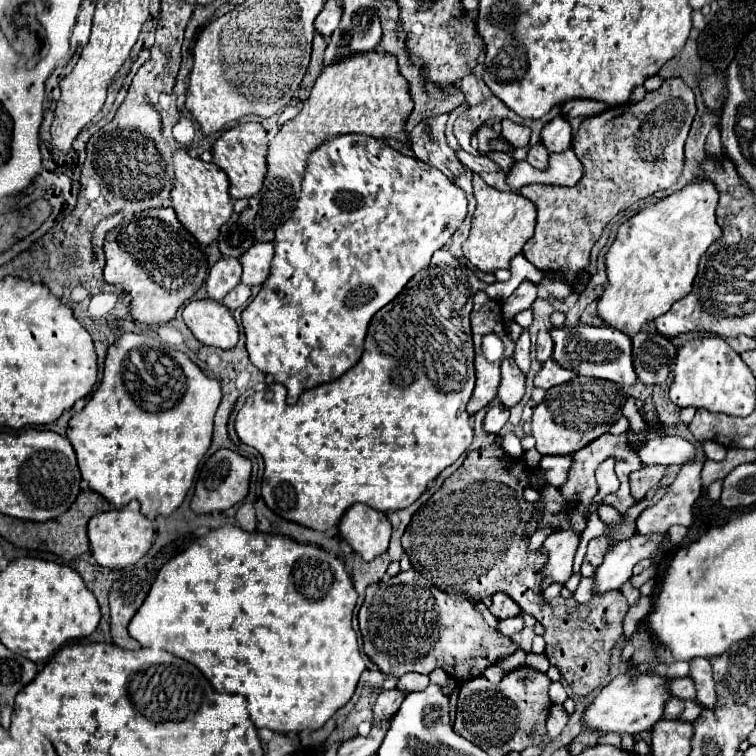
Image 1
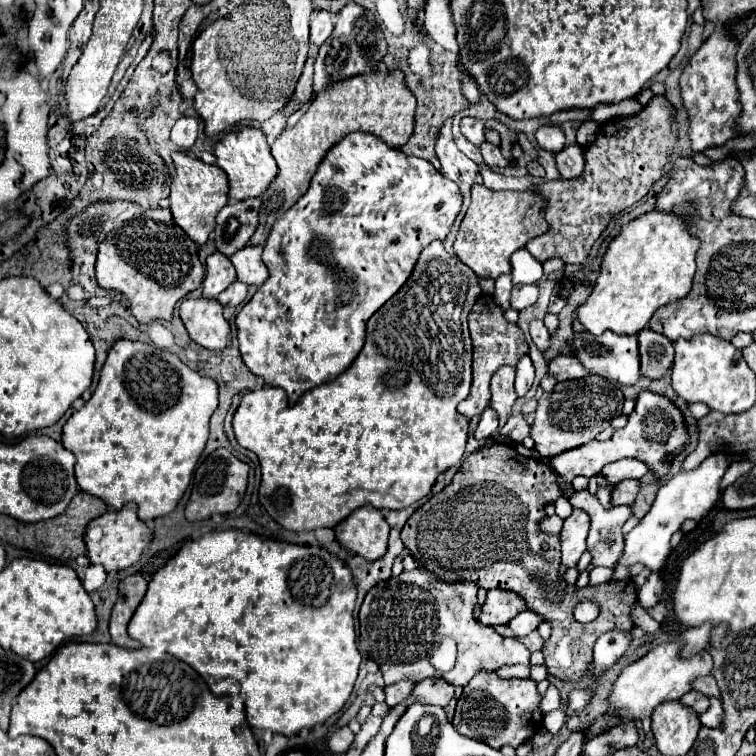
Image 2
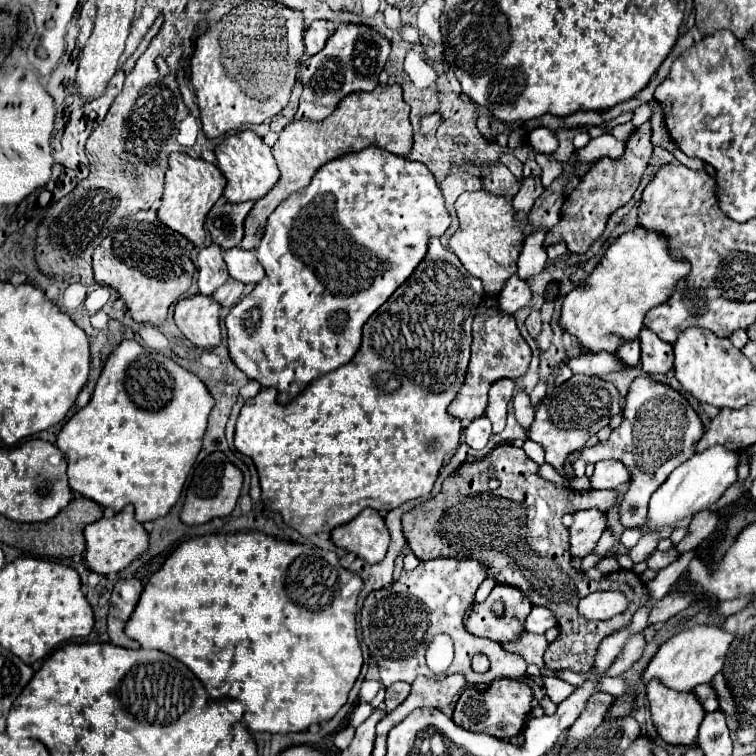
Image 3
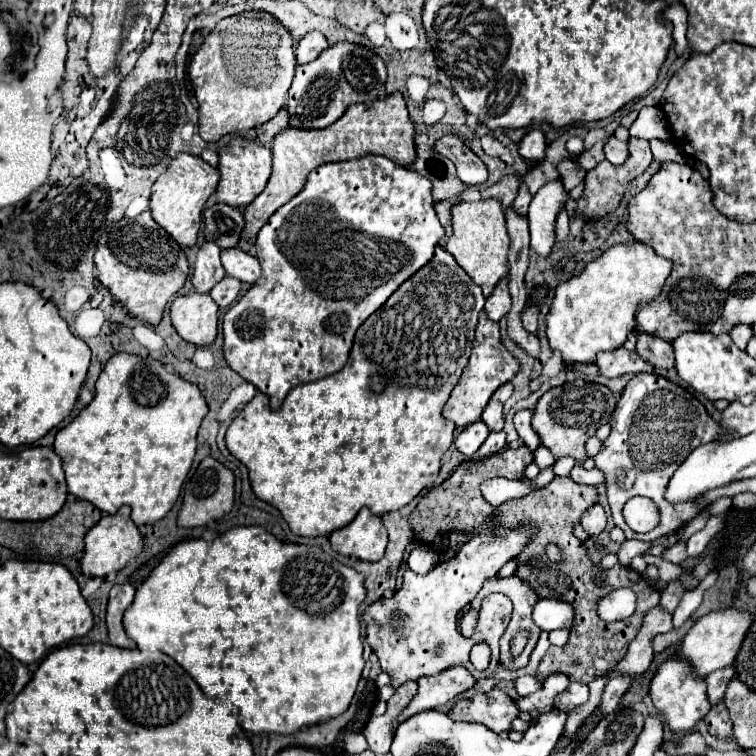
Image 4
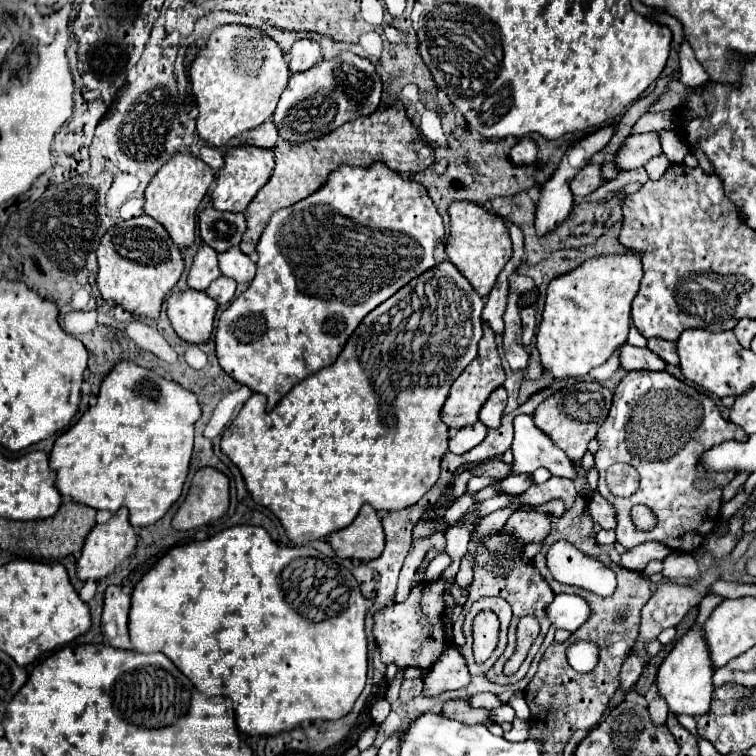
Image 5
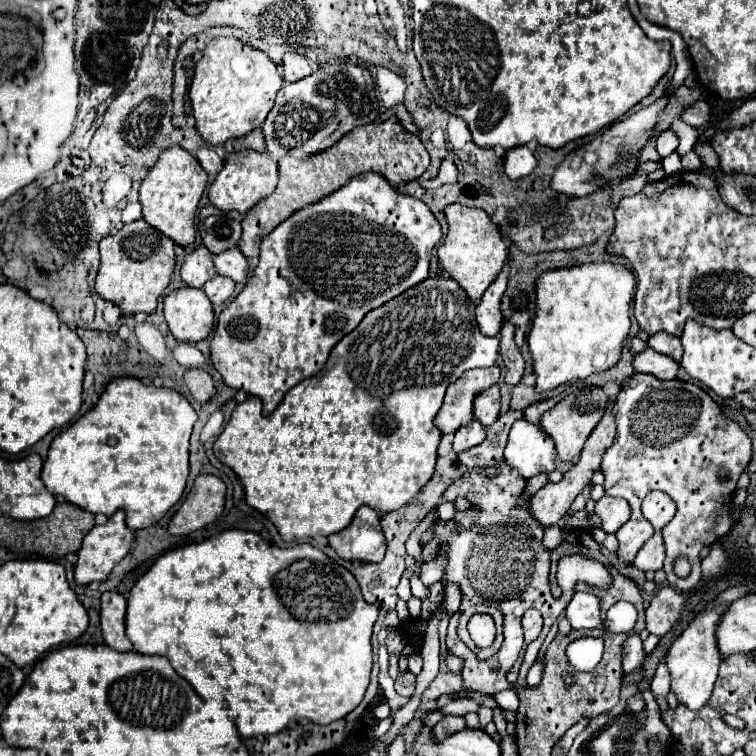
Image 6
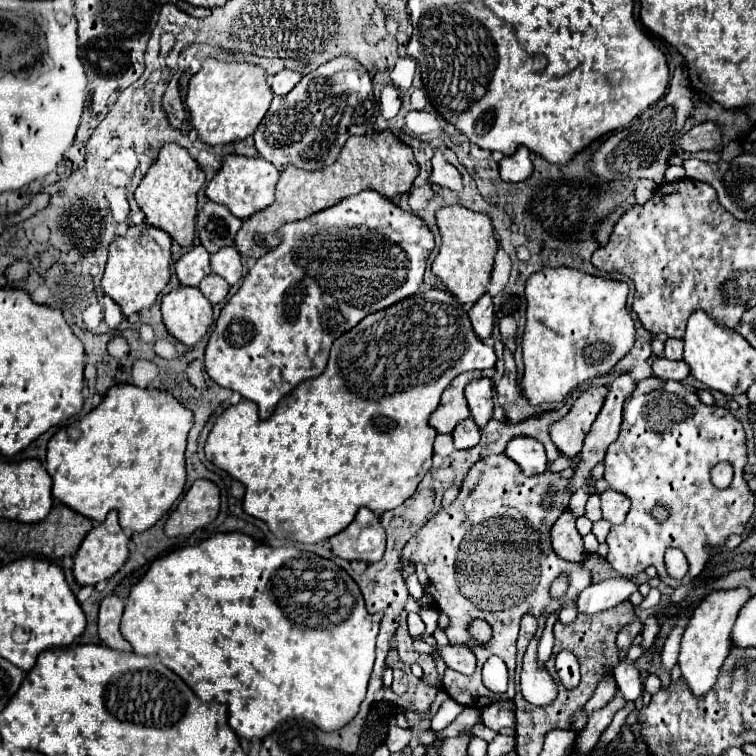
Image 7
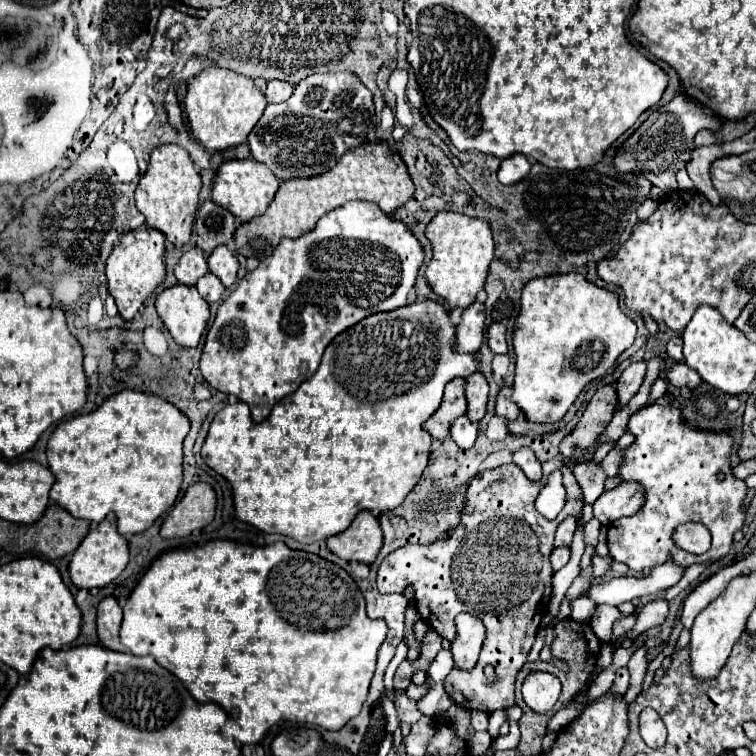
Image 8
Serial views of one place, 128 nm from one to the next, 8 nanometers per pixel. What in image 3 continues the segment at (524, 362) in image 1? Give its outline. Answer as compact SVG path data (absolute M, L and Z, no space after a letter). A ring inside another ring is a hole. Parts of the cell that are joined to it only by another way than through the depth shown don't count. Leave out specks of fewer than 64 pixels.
M518 392L518 394L514 396L514 416L516 416L518 424L520 424L524 430L530 428L530 424L532 424L532 420L534 420L534 408L532 408L530 398L528 398L526 392Z

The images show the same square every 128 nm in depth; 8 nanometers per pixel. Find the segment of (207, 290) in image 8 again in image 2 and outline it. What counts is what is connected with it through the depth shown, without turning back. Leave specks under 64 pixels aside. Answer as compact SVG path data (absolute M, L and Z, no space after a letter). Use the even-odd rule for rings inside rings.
M232 282L224 292L220 292L216 296L216 300L222 304L222 306L240 306L246 298L246 292L248 292L248 286L244 282Z

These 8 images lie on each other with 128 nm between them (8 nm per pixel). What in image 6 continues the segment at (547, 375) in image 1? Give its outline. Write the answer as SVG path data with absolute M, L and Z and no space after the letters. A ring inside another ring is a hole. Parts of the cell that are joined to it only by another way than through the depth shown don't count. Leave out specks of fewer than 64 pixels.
M650 348L650 350L646 350L646 352L636 354L636 358L634 358L634 368L636 368L636 372L654 374L654 376L660 378L660 380L674 380L676 374L678 374L680 364L674 362L672 358L662 356L662 354L658 354L656 350Z

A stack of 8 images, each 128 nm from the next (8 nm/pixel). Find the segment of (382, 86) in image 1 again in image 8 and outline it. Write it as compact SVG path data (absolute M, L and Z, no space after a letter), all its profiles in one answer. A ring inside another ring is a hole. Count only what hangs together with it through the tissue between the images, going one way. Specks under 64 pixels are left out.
M386 142L366 144L358 146L356 150L348 150L338 162L336 168L332 168L328 174L320 174L316 178L294 178L288 182L282 182L272 204L268 210L242 224L234 232L234 244L238 254L244 258L266 258L272 254L282 238L298 238L312 230L320 216L344 206L348 200L366 200L374 202L384 210L384 214L392 214L400 206L404 206L414 194L414 184L408 176L408 170L398 154L390 152Z

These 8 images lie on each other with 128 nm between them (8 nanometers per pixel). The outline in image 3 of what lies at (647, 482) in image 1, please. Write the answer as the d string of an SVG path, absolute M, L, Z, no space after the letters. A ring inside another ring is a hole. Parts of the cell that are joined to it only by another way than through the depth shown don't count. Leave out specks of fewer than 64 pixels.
M500 444L482 460L464 462L442 482L438 496L408 510L402 516L402 530L418 560L444 556L464 558L472 554L474 558L488 562L488 576L496 578L498 584L512 584L520 588L532 604L550 608L562 630L558 640L554 640L544 652L544 666L550 670L568 668L574 672L588 672L594 666L600 642L608 634L626 628L636 610L650 600L646 584L642 584L632 570L626 570L626 574L624 570L616 570L604 574L600 580L590 580L584 572L572 566L570 534L562 524L562 516L588 508L608 510L614 504L614 490L592 488L586 492L574 492L548 482L538 476L538 464L534 464L522 448ZM490 478L500 480L496 492L488 488ZM596 590L624 590L630 602L628 610L608 622L586 620L578 614L578 602Z

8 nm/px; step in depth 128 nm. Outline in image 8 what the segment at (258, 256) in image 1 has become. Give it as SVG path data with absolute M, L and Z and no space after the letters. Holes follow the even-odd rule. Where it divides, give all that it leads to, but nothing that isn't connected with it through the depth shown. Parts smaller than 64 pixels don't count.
M218 246L210 256L208 256L208 268L214 276L222 280L224 286L232 286L236 282L236 272L238 272L238 260L234 252L228 246Z

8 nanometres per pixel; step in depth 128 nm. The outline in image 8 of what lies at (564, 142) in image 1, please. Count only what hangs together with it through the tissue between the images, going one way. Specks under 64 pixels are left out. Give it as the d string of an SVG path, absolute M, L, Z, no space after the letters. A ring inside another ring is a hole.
M514 154L506 160L502 160L502 164L498 168L498 180L502 184L520 182L520 178L524 178L524 174L528 174L528 170L530 170L530 162L522 154Z

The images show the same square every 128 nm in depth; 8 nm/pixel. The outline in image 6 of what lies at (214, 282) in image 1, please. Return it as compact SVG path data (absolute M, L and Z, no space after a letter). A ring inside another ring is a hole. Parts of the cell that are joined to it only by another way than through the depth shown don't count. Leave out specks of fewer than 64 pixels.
M198 246L194 252L190 252L184 258L184 264L180 268L180 276L188 286L202 288L204 282L208 282L210 278L216 276L216 270L212 264L212 254L204 246Z

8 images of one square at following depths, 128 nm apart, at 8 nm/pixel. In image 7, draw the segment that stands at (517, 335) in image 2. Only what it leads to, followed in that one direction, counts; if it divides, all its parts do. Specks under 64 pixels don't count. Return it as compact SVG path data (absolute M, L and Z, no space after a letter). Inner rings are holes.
M464 372L448 384L448 388L442 392L442 400L434 414L430 416L428 424L438 432L438 434L450 434L458 422L470 416L466 398L464 398L464 388L468 382L482 378L482 372Z

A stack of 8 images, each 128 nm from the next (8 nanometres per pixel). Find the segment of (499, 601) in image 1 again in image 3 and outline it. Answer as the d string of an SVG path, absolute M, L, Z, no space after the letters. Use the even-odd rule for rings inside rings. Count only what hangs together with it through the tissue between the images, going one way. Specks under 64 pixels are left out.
M498 584L482 604L472 606L466 628L470 634L490 638L500 644L514 642L524 632L524 620L530 610L532 604L520 590L508 584ZM494 600L502 600L506 606L502 618L496 618L490 610Z

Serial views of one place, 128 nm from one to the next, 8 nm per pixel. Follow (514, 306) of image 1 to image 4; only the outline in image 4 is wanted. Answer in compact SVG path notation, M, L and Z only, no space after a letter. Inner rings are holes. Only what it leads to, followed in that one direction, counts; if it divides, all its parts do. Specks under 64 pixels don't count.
M502 278L498 282L498 286L494 288L494 292L486 298L484 312L488 314L490 320L498 322L510 312L510 306L512 306L512 300L510 300L510 292L508 292L508 278Z

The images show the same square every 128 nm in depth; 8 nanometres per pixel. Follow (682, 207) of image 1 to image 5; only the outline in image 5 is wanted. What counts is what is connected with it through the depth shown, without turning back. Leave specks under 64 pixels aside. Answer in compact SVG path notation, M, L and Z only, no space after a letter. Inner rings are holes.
M628 252L624 256L590 258L548 284L536 346L542 368L554 380L588 374L592 368L604 364L610 354L626 342L630 304L638 294L640 280L640 256Z

